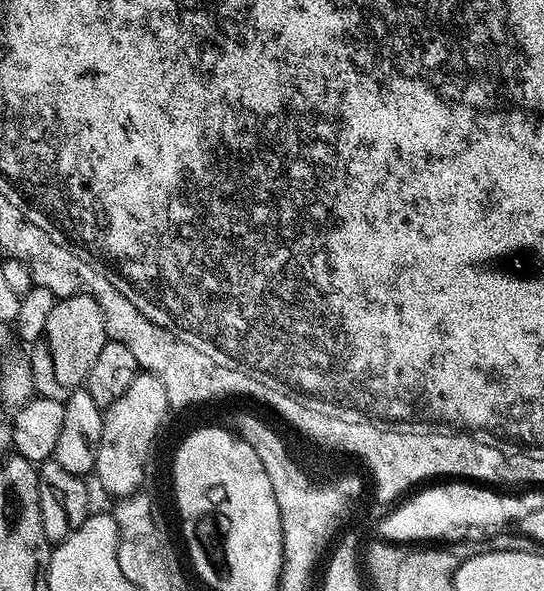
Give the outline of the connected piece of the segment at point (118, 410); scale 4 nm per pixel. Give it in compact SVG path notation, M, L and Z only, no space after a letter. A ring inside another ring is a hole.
M140 373L128 385L128 390L110 407L105 408L102 416L102 432L100 433L100 449L96 457L94 471L98 479L102 482L102 487L113 497L125 497L135 494L138 487L146 479L146 458L150 455L150 446L154 443L154 438L158 435L158 430L162 427L162 422L166 419L166 411L170 407L170 398L166 396L166 390L162 382L154 375L149 373Z

